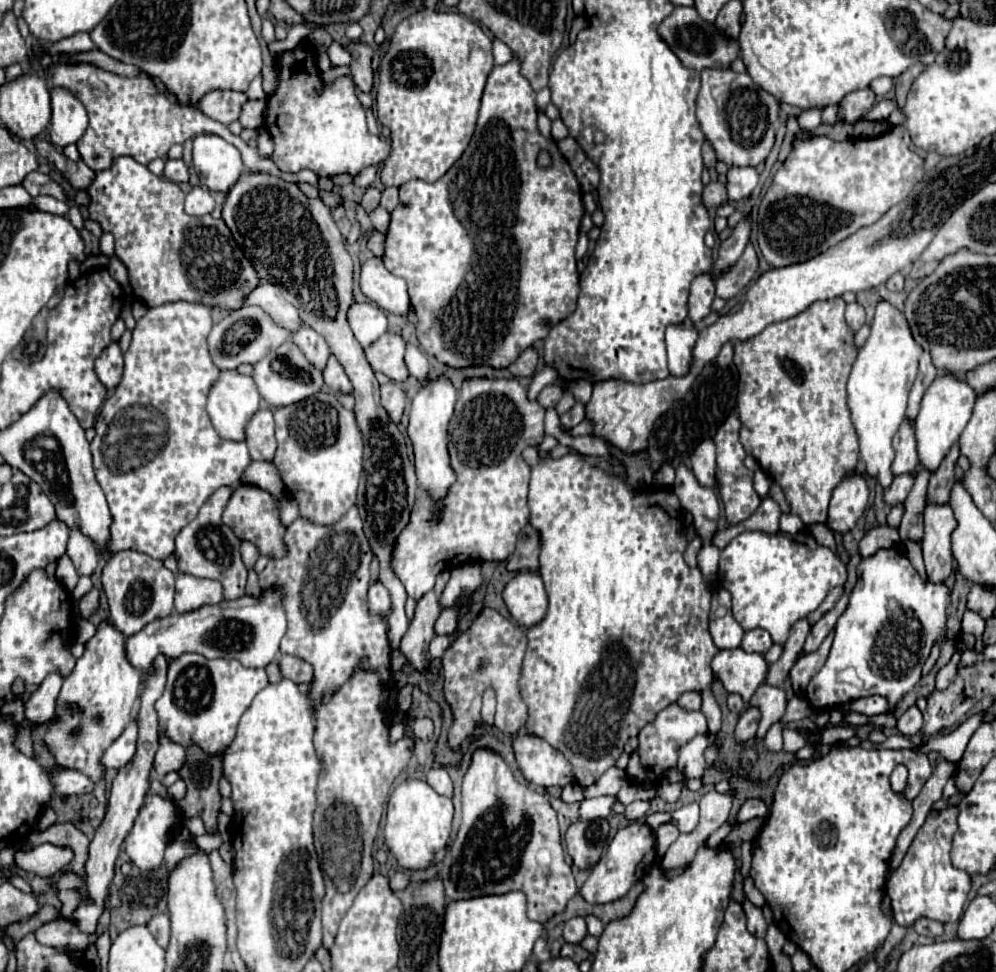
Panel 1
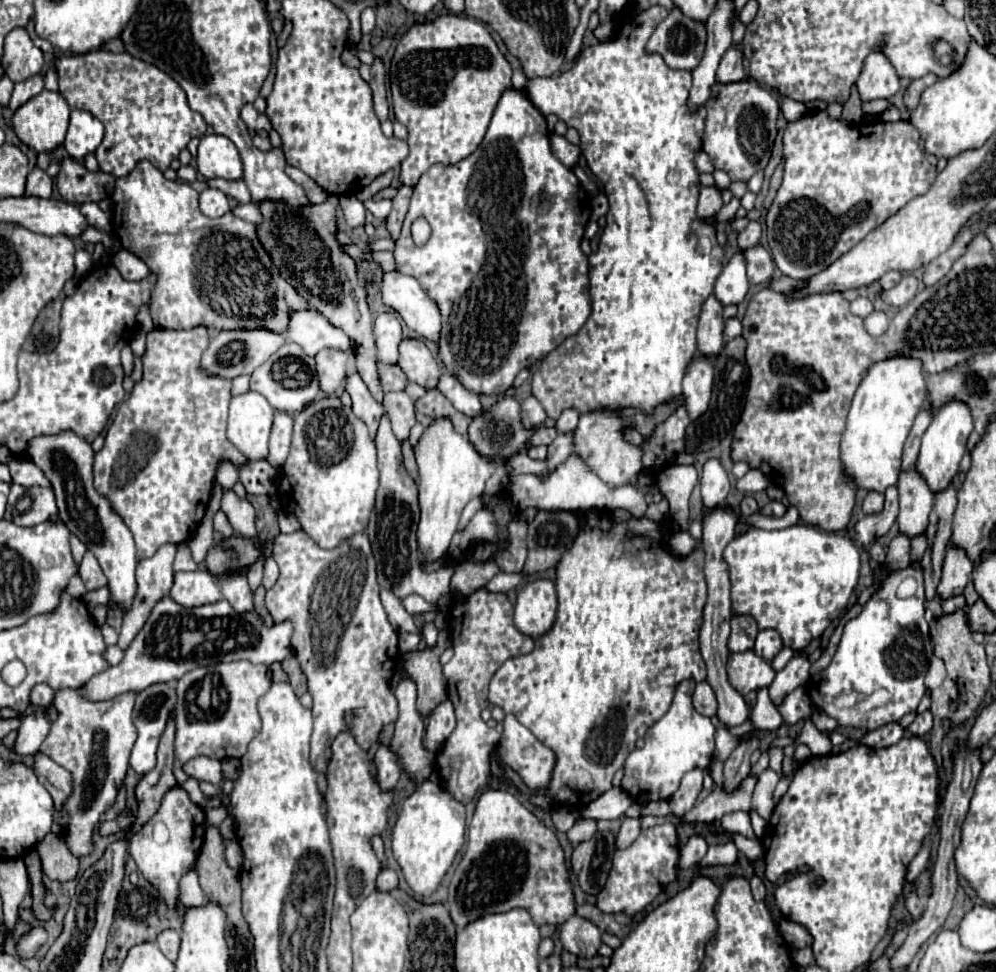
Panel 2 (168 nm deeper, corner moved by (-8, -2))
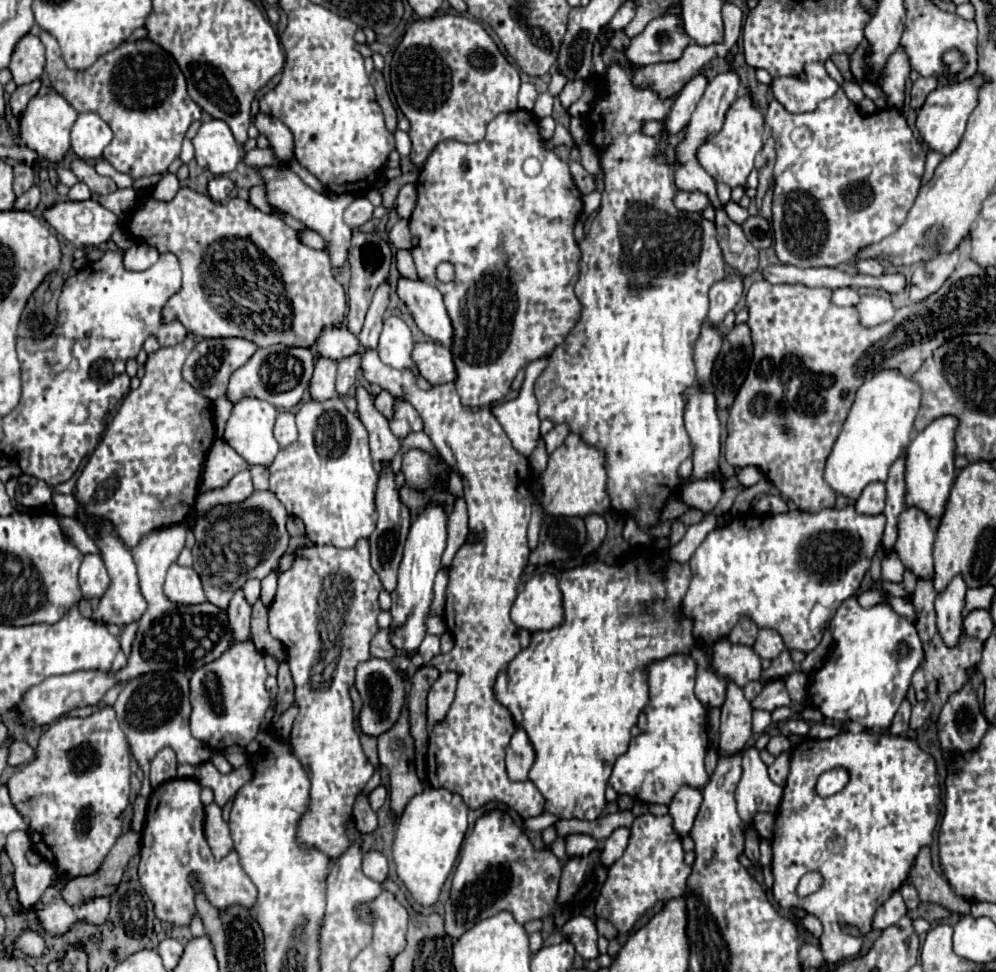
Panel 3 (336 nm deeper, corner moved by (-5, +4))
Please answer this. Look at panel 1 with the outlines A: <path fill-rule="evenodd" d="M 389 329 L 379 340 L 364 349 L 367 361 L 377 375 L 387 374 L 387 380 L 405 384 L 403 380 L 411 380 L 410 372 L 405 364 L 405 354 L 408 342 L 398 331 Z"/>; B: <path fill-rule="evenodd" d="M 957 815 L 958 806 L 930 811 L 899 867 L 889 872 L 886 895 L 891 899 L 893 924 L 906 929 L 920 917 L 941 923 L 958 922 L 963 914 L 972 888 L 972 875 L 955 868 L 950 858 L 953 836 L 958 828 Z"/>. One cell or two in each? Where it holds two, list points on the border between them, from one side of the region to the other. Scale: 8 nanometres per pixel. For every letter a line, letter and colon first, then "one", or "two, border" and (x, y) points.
A: one
B: one

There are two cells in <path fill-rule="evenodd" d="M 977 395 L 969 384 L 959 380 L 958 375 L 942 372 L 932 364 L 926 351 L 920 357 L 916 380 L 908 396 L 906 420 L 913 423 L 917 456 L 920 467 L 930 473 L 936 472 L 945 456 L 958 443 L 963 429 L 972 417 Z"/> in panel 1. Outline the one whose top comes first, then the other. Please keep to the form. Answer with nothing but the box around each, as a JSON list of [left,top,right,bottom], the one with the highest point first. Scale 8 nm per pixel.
[[906,351,940,423],[913,372,977,473]]

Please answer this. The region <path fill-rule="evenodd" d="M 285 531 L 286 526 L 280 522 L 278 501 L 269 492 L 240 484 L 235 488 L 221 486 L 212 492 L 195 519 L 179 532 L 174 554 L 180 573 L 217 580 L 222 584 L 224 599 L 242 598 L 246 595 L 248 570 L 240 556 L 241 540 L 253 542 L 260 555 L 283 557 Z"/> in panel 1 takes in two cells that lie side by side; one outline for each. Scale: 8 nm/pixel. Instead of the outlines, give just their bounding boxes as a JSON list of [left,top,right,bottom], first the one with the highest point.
[[222,484,286,557],[175,486,248,599]]

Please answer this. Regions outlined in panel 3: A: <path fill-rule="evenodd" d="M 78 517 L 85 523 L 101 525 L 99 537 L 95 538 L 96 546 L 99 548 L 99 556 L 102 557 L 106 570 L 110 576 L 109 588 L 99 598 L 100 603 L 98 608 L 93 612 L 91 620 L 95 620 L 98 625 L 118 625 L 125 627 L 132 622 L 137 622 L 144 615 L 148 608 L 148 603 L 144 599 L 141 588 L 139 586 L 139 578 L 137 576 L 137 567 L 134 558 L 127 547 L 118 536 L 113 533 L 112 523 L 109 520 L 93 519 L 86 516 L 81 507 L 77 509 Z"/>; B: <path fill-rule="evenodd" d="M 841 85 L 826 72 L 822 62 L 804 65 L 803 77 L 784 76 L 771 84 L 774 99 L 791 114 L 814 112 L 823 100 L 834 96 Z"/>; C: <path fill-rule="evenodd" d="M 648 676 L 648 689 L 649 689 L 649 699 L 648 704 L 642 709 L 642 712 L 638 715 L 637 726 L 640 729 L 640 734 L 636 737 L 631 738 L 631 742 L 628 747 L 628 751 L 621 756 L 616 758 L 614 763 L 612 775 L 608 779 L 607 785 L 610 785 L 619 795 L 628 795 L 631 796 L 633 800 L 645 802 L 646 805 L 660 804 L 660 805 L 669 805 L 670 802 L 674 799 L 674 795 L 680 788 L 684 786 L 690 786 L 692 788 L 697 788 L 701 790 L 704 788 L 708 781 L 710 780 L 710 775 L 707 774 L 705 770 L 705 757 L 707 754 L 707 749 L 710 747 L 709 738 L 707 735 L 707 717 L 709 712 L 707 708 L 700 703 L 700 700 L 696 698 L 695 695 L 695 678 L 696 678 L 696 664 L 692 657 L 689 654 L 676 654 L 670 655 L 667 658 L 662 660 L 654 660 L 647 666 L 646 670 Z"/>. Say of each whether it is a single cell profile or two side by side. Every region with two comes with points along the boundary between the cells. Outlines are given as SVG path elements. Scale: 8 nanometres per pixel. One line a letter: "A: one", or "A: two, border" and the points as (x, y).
A: one
B: one
C: one

